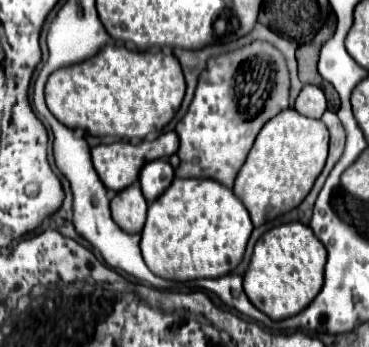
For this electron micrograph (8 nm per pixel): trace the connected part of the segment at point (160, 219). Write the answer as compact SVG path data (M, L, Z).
M175 178L173 184L153 202L149 202L147 222L141 232L141 252L149 270L167 280L197 280L197 278L217 278L225 276L237 268L243 260L247 240L251 236L253 224L247 208L235 198L233 190L211 178Z

